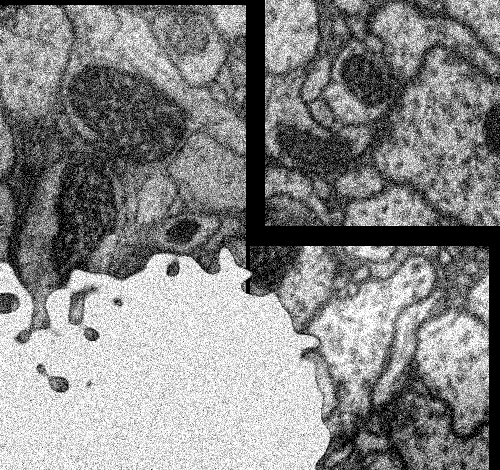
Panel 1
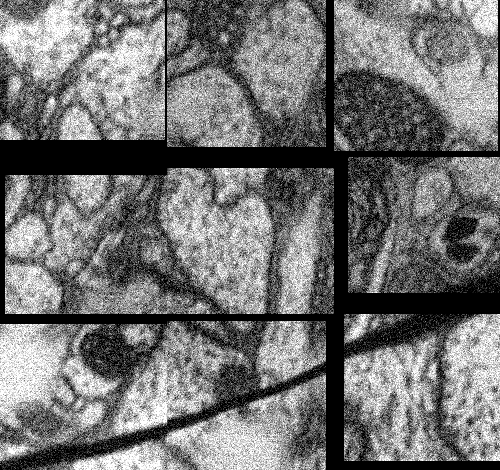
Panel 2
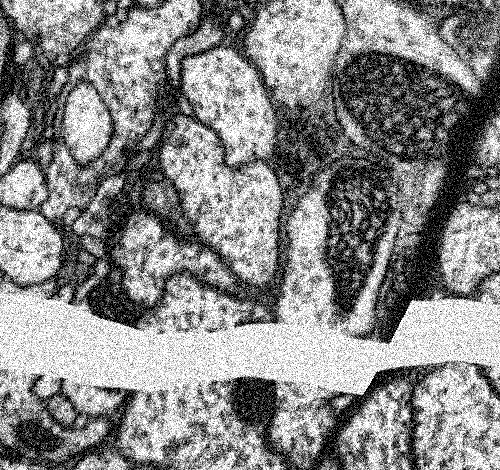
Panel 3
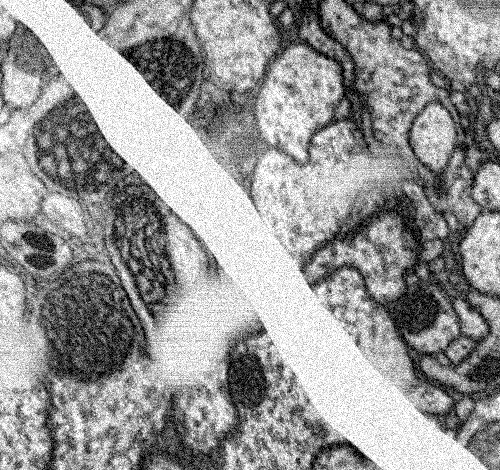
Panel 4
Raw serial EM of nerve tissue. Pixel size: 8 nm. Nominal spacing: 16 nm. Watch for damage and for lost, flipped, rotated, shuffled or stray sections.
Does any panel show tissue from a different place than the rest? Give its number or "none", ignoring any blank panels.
none

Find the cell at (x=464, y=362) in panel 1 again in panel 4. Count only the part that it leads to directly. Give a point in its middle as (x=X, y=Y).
(x=298, y=97)

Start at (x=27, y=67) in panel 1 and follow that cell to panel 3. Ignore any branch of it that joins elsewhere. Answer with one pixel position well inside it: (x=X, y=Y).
(x=291, y=42)

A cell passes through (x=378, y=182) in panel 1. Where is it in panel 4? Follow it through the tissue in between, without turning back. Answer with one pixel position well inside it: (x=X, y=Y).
(x=427, y=398)

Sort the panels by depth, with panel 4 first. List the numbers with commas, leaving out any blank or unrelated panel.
4, 3, 2, 1

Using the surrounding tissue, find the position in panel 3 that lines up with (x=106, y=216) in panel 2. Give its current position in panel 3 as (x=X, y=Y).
(x=105, y=163)

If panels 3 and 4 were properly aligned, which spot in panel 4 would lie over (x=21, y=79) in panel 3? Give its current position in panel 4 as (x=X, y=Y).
(x=498, y=103)

